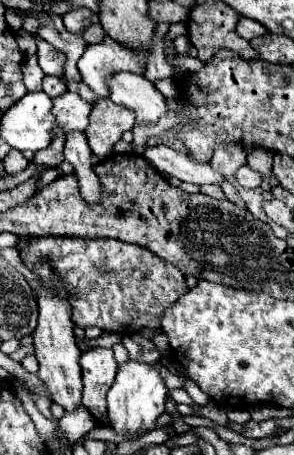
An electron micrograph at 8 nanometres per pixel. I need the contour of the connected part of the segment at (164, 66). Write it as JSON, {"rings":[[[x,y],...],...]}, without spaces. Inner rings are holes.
{"rings":[[[156,25],[156,33],[154,33],[154,39],[152,39],[150,55],[148,55],[148,61],[146,61],[146,75],[144,75],[152,83],[172,75],[172,65],[166,61],[166,55],[164,55],[166,31],[168,31],[168,27]]]}

